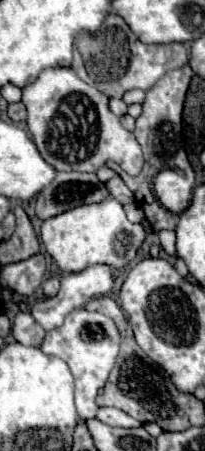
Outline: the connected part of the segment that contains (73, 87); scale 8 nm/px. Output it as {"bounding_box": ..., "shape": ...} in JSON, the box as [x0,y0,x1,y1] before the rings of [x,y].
{"bounding_box":[21,68,143,176],"shape":[[[71,68],[43,70],[33,84],[23,88],[21,102],[27,108],[27,128],[33,136],[39,154],[57,172],[97,172],[107,160],[115,160],[131,176],[137,176],[141,172],[143,152],[133,132],[125,130],[119,118],[109,110],[109,98],[103,92],[99,92],[95,86],[83,82]]]}

